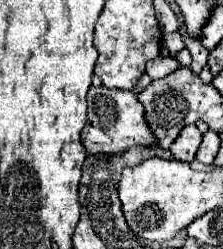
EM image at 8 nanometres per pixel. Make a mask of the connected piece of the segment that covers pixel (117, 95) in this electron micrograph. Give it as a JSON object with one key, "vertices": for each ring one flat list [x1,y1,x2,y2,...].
{"vertices":[[92,86,88,90,88,124,82,130,82,144,90,154,122,154,132,146,154,146,158,140,144,120,144,106,134,92]]}

